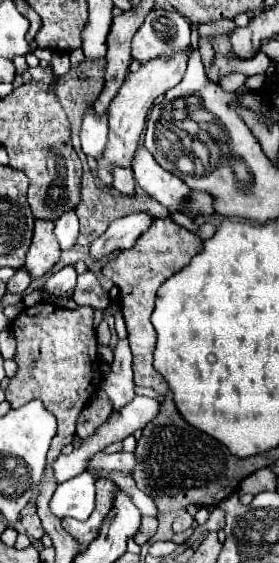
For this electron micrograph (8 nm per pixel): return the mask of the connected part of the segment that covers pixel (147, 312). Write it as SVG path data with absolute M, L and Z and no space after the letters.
M155 219L147 233L143 233L137 243L125 251L119 251L119 255L103 265L103 275L111 279L119 287L119 299L121 299L121 313L127 325L131 353L133 353L133 371L135 371L135 385L153 387L157 393L165 395L169 391L165 379L153 369L153 349L155 349L155 329L149 321L153 313L153 301L155 293L161 287L165 279L181 271L181 267L187 267L191 257L195 257L203 247L203 241L175 225L171 219Z

